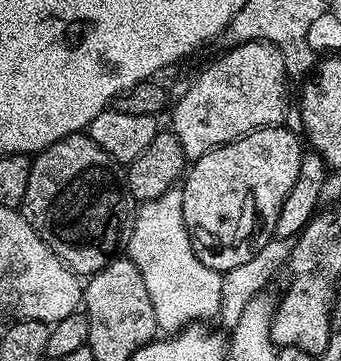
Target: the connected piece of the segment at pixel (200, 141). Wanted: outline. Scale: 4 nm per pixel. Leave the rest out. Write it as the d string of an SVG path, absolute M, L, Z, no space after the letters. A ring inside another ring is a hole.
M249 40L247 44L238 44L234 48L227 49L223 53L225 56L220 56L216 61L213 62L209 68L204 68L200 72L200 77L185 90L180 96L180 101L175 104L171 109L172 112L172 124L170 124L170 131L175 134L180 142L182 142L182 150L184 151L185 157L189 161L195 162L198 158L202 158L202 154L206 154L210 150L214 150L218 146L223 144L229 144L234 142L238 138L242 138L246 134L251 132L257 132L259 128L274 128L285 123L284 115L288 112L288 83L290 83L289 77L284 71L284 53L274 44L268 43L266 40Z

